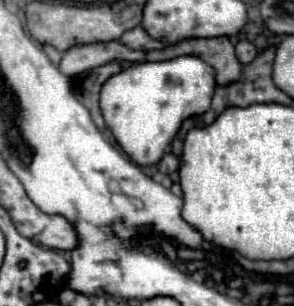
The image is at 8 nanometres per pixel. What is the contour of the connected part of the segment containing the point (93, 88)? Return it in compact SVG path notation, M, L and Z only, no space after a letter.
M110 61L110 63L106 63L106 65L100 65L100 69L86 71L84 77L74 77L74 93L76 93L78 101L82 101L82 103L88 107L88 111L90 111L90 115L92 115L92 119L94 119L94 123L96 123L96 127L98 127L100 131L104 131L106 125L104 125L102 115L100 115L98 93L100 93L102 83L104 83L110 75L114 75L114 73L118 73L118 71L120 71L120 63L118 63L118 61Z

